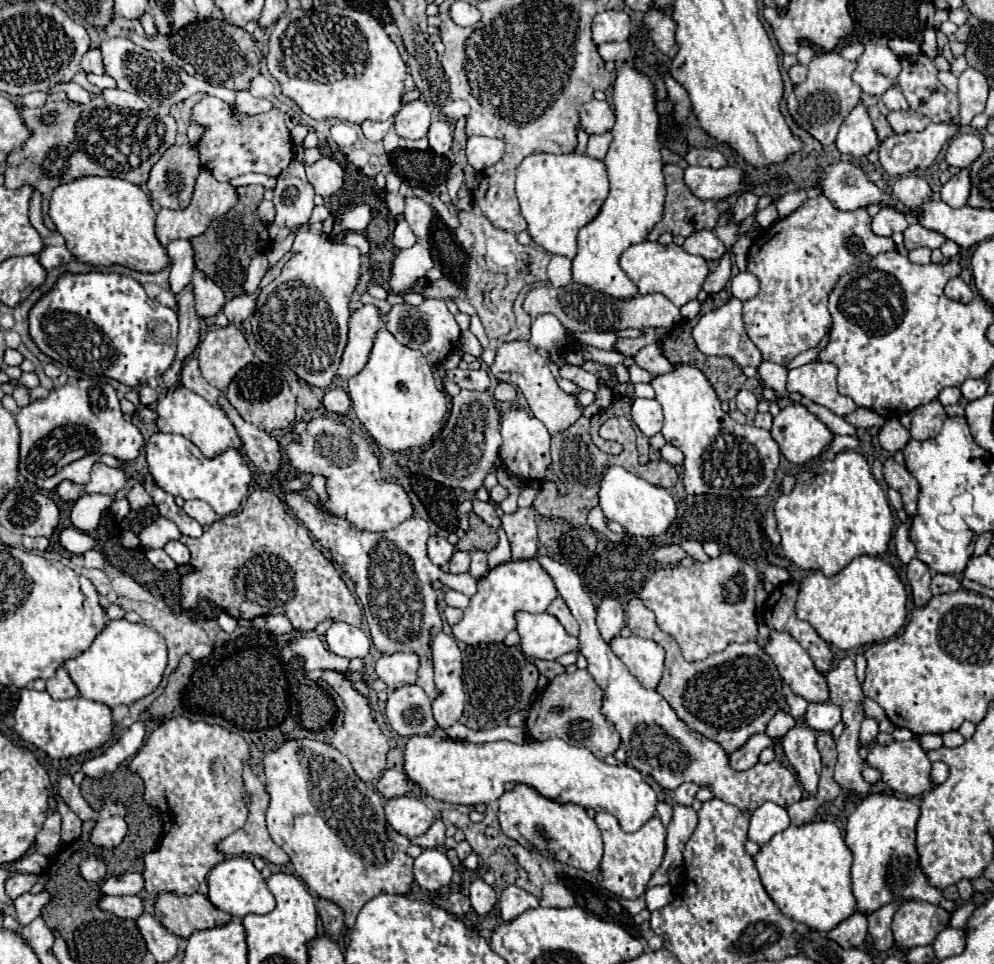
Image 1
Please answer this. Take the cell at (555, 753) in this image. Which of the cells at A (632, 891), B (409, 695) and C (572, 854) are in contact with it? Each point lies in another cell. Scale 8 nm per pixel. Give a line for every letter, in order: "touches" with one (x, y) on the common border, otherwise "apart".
A: touches (619, 822)
B: touches (423, 735)
C: touches (539, 795)

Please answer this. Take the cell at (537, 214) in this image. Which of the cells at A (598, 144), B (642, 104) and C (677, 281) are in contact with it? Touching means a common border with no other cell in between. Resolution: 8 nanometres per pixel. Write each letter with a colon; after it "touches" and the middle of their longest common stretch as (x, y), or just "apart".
A: touches (593, 157)
B: touches (599, 210)
C: apart

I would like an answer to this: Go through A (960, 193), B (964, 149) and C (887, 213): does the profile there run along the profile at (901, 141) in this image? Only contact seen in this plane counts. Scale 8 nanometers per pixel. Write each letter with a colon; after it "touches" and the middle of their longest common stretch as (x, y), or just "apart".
A: apart
B: touches (951, 138)
C: apart

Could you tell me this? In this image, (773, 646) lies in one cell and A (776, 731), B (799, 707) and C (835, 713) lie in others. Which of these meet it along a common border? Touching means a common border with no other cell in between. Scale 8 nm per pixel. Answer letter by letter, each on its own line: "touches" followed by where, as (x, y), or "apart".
A: apart
B: touches (795, 693)
C: touches (819, 701)

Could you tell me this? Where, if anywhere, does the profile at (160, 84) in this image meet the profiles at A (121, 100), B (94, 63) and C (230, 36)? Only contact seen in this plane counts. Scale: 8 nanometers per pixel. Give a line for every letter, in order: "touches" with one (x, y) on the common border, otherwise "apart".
A: touches (137, 95)
B: touches (102, 60)
C: touches (215, 85)

